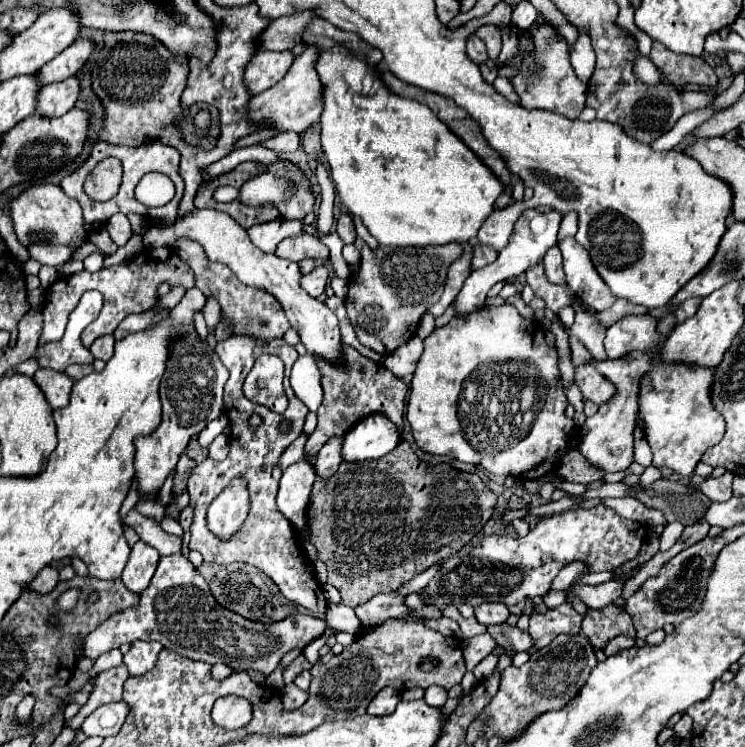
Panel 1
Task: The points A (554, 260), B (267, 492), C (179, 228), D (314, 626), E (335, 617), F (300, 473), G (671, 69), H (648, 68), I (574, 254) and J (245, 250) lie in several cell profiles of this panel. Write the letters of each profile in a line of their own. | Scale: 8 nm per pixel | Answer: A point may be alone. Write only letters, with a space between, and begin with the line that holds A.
A
B
C J
D
E
F
G
H
I

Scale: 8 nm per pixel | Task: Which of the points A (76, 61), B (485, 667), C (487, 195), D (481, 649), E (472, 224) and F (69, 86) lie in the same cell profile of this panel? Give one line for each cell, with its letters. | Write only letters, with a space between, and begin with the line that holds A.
A
B
C E
D
F

